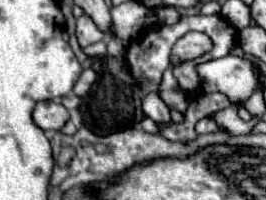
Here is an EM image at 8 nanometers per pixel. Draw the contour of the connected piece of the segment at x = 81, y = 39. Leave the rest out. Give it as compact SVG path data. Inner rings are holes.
M80 16L76 20L76 38L78 38L78 44L82 48L86 48L88 44L104 40L104 32L100 32L96 28L96 24L92 24L92 20L88 20L88 16Z

